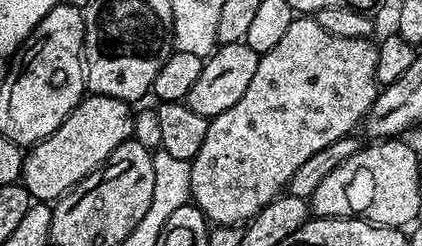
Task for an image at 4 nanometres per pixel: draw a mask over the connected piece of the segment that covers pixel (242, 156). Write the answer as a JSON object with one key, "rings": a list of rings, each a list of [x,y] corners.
{"rings":[[[293,17],[282,40],[278,40],[270,52],[260,55],[254,80],[250,80],[246,92],[242,92],[242,100],[209,121],[206,140],[202,140],[198,156],[192,158],[191,201],[209,223],[240,226],[251,222],[262,208],[266,208],[266,204],[285,193],[288,181],[296,175],[298,168],[302,168],[302,164],[306,164],[306,160],[310,160],[310,156],[314,156],[314,152],[322,152],[326,144],[349,137],[376,99],[377,57],[377,47],[369,39],[334,36],[317,24],[315,17]]]}

